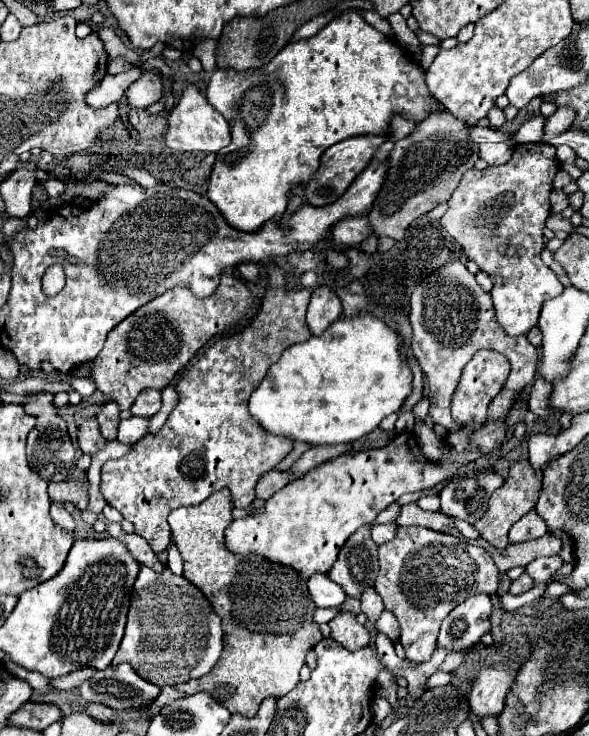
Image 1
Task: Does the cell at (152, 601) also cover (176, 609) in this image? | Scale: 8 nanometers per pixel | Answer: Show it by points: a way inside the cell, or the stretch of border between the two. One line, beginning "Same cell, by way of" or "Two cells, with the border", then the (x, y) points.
Same cell, by way of (164, 608)

